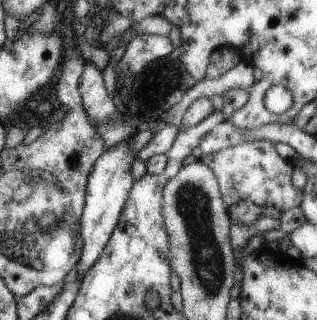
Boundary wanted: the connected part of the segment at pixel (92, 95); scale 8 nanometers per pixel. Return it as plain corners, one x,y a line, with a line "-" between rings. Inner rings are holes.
86,63
83,67
78,86
84,110
92,119
106,148
129,140
137,132
133,126
128,125
124,114
114,105
106,90
103,73
94,64

